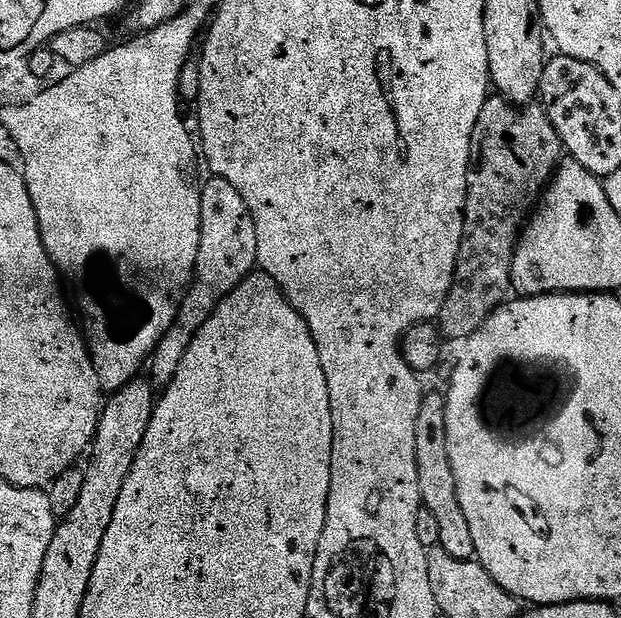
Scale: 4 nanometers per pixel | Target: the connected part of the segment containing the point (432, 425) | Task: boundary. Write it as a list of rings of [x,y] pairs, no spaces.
[[[425,393],[418,408],[418,420],[414,424],[414,456],[418,464],[418,488],[427,498],[433,513],[440,522],[444,546],[457,557],[468,557],[472,553],[472,539],[464,522],[462,504],[458,504],[458,488],[454,488],[454,468],[450,468],[450,448],[446,448],[446,404],[445,395]]]

